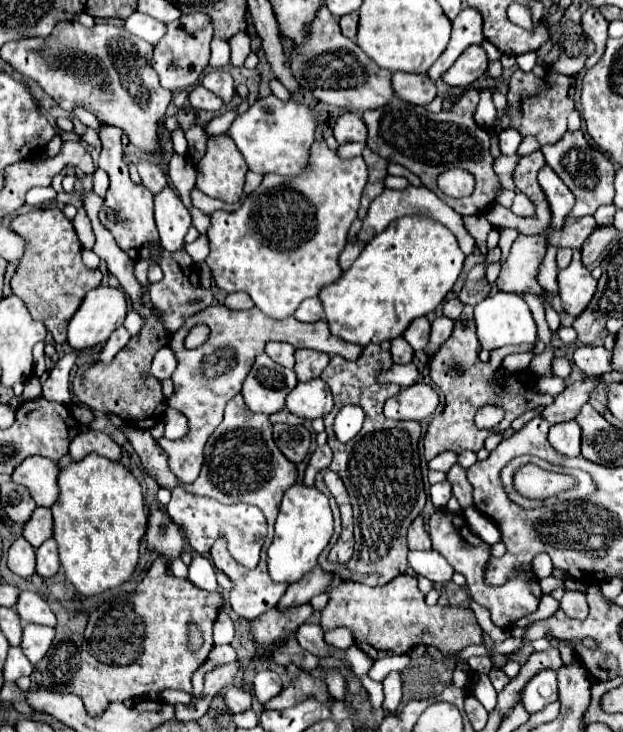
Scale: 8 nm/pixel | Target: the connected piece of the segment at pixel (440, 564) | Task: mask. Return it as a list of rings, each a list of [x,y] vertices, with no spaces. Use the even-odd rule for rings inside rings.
[[[431,550],[431,552],[409,552],[409,566],[417,574],[429,578],[435,584],[445,584],[445,582],[451,582],[451,578],[453,578],[453,568],[435,550]]]

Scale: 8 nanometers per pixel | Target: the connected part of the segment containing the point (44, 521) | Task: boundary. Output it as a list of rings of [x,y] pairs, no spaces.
[[[35,508],[29,522],[23,526],[23,538],[33,546],[41,546],[47,538],[53,536],[53,518],[49,508]]]

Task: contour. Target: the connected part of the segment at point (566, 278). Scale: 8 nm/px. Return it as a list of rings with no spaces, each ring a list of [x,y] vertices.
[[[579,252],[573,254],[573,262],[565,270],[559,270],[557,280],[559,280],[559,298],[565,312],[571,316],[579,316],[591,302],[597,288],[597,280],[583,266]]]

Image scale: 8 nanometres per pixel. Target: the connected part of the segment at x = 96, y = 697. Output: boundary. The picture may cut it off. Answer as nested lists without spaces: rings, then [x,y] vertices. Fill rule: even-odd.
[[[163,560],[153,562],[133,592],[117,596],[91,612],[81,646],[81,668],[69,684],[53,684],[51,692],[79,696],[89,716],[101,716],[111,702],[141,698],[165,688],[193,694],[191,676],[213,648],[211,628],[223,598],[193,586],[189,580],[167,578],[165,566]],[[189,624],[201,630],[203,644],[197,650],[189,650]]]

